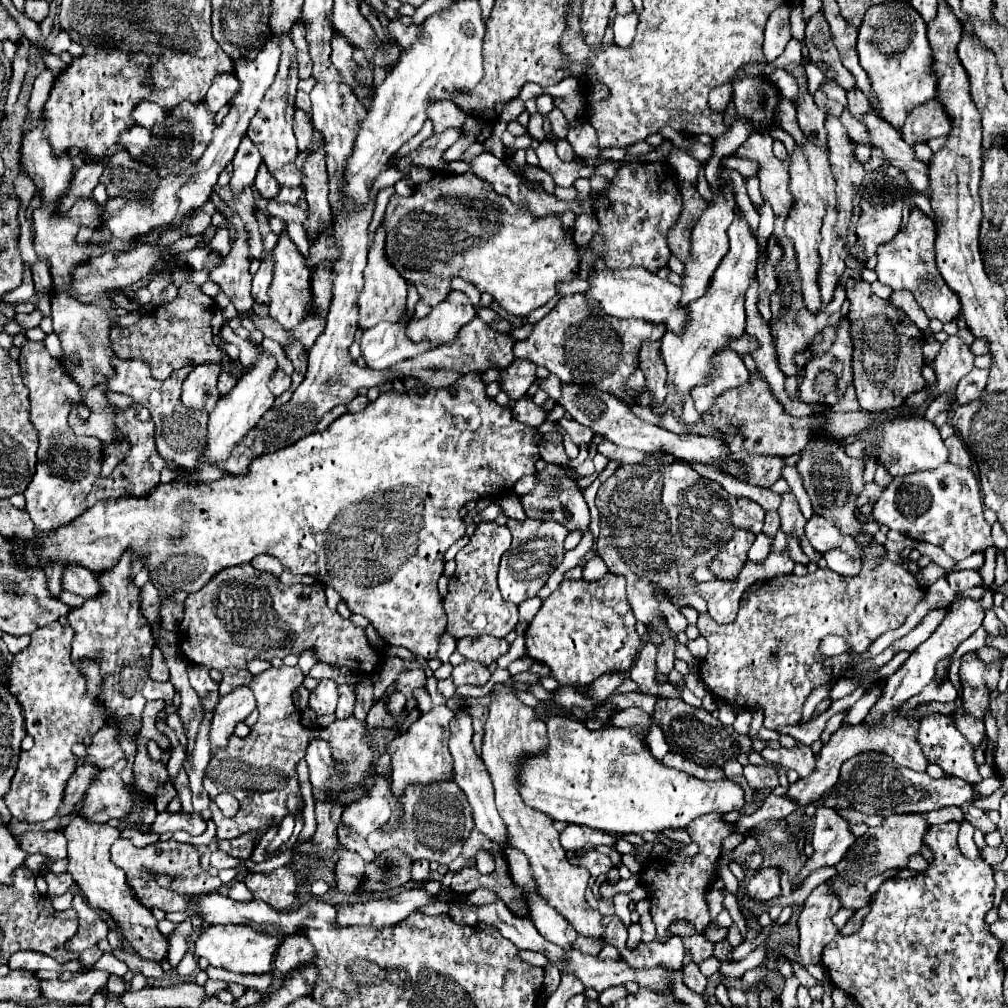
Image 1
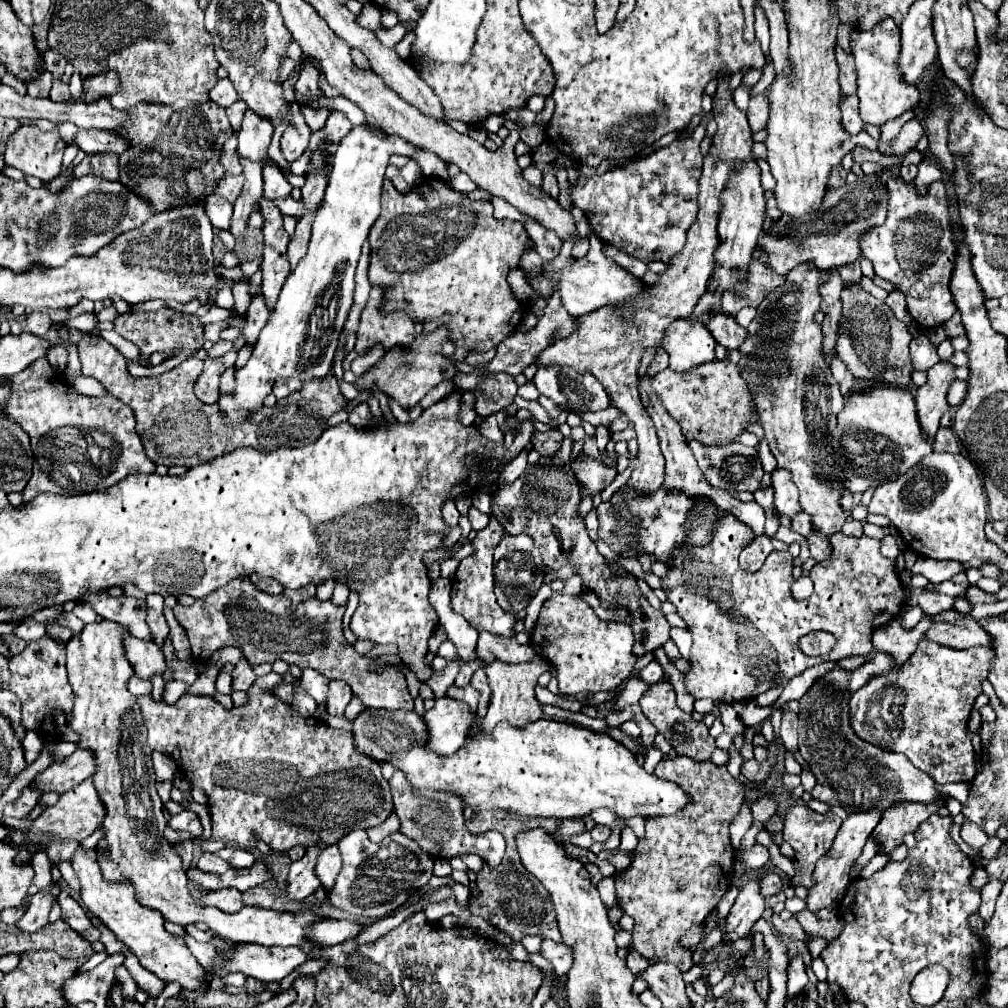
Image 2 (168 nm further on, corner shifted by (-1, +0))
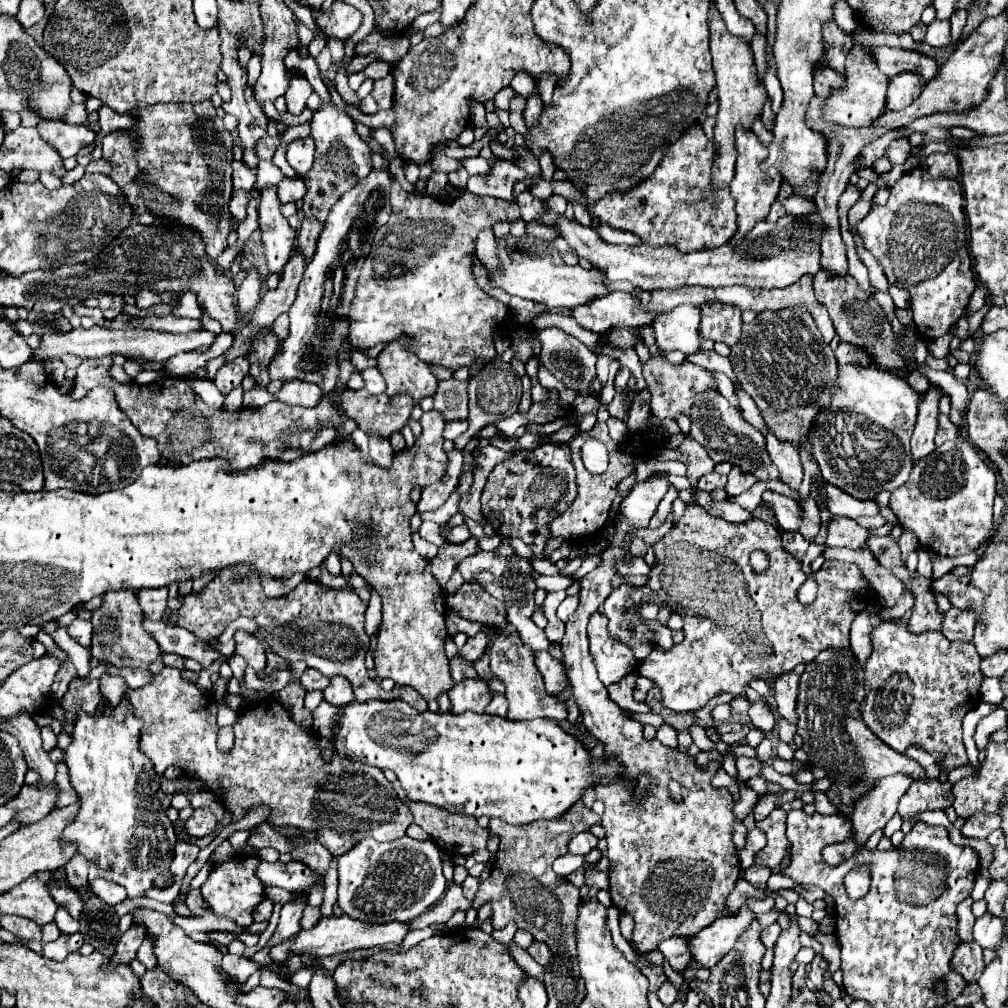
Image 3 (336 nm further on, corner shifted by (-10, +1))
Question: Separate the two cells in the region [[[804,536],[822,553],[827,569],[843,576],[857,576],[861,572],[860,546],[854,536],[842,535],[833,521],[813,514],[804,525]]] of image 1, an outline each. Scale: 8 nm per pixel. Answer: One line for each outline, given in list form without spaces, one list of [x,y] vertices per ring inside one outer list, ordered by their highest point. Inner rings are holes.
[[[813,514],[804,525],[804,536],[816,551],[824,554],[829,549],[840,549],[852,557],[861,558],[861,548],[854,536],[842,535],[833,521]]]
[[[829,549],[822,554],[826,561],[826,568],[843,576],[857,576],[862,569],[859,558],[852,557],[840,549]]]

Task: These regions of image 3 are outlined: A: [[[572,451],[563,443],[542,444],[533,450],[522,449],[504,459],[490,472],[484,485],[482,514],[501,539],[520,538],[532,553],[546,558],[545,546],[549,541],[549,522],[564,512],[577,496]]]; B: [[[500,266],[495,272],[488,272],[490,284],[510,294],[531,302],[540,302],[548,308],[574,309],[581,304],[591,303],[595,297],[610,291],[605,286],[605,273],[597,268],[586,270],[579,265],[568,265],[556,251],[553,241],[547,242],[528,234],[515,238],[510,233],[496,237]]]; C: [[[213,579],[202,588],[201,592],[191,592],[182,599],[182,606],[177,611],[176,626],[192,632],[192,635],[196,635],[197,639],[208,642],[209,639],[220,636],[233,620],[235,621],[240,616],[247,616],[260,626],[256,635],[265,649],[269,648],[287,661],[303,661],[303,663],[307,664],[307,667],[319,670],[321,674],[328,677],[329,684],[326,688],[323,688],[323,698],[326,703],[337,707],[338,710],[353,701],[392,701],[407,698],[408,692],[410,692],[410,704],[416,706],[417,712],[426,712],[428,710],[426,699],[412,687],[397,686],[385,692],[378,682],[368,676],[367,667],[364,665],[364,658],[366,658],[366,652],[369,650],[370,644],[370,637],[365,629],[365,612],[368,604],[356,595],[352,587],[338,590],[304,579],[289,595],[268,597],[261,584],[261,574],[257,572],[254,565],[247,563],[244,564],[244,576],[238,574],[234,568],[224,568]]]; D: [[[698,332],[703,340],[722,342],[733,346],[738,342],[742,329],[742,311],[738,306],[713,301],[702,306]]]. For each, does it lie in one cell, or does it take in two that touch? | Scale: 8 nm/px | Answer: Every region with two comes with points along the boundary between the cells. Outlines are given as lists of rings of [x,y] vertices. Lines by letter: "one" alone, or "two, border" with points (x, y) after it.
A: one
B: one
C: two, border (329, 679), (333, 675), (342, 675), (348, 681), (355, 700)
D: one

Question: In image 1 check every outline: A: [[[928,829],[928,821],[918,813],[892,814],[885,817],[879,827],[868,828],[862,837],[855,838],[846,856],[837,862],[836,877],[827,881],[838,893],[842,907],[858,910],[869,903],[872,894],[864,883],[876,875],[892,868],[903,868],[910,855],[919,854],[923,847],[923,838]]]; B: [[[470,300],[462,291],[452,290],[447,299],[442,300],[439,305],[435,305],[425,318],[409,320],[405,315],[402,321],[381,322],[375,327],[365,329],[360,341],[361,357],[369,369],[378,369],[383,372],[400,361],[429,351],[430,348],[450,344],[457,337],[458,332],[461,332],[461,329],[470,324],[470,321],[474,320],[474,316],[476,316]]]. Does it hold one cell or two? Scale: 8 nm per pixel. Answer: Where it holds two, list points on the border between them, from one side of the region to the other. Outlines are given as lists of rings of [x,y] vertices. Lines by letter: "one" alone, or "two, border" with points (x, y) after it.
A: one
B: two, border (409, 320), (405, 326), (405, 335), (416, 343), (425, 341), (431, 347)

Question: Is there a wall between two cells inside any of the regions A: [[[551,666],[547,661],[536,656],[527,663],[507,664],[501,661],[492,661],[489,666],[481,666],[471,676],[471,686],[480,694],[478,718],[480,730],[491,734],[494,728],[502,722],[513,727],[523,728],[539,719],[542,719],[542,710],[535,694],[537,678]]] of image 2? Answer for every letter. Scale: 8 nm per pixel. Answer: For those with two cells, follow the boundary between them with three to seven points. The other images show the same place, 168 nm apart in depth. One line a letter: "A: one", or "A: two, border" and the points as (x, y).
A: two, border (484, 666), (490, 695), (486, 711), (479, 719)

